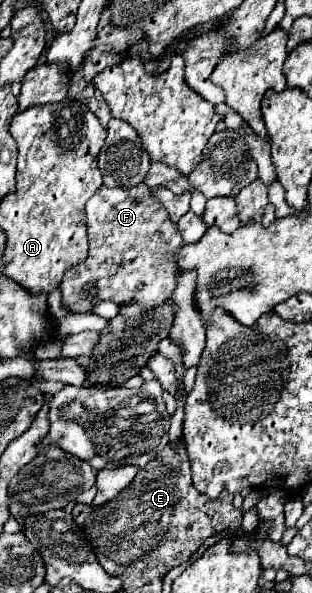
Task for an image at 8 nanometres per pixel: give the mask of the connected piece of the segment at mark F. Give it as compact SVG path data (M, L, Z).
M141 183L137 187L101 187L85 207L87 213L87 229L89 229L89 257L69 269L61 283L63 305L73 313L91 313L91 309L101 301L115 303L137 303L143 307L153 307L171 297L177 287L177 267L173 261L175 251L183 245L181 235L177 233L177 225L165 217L159 201L151 195L151 189Z

